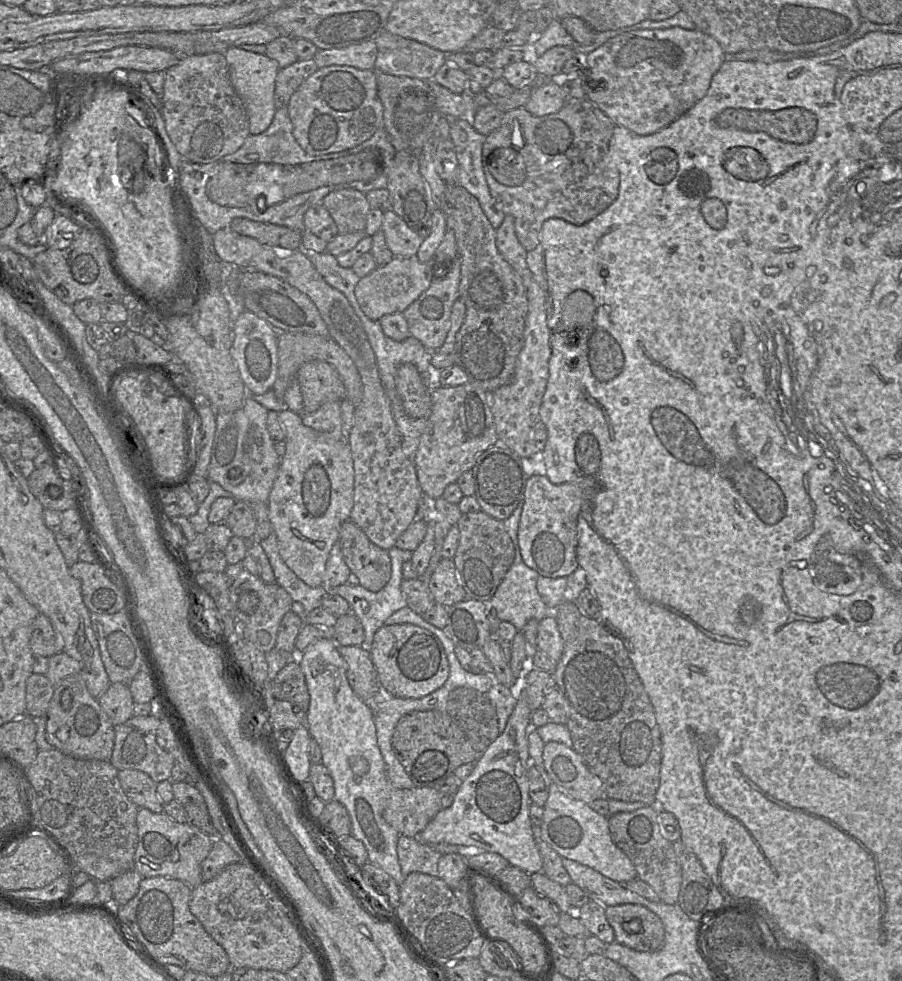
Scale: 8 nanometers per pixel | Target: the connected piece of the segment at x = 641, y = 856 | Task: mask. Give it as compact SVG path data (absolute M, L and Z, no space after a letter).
M644 806L633 812L620 812L614 815L610 815L608 817L609 830L610 830L612 841L629 858L629 860L633 864L637 872L637 878L649 884L654 889L654 891L658 894L661 902L666 903L666 904L675 904L675 903L678 903L678 897L679 897L679 892L680 892L681 882L682 882L682 869L678 861L678 858L675 855L672 842L668 841L661 833L661 827L659 824L659 812L660 811L664 811L664 810L660 810L660 808L658 808L657 806Z

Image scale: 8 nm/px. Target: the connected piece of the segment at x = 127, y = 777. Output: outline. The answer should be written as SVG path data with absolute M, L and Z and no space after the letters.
M124 769L118 771L121 787L130 801L139 808L162 813L164 805L157 794L157 783L142 771Z

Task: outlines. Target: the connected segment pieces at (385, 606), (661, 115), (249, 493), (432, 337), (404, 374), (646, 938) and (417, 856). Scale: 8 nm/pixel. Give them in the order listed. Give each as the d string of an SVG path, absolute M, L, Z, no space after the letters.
M393 547L388 550L388 553L391 559L391 577L388 583L380 591L371 592L362 587L360 584L354 585L347 583L336 586L327 591L329 593L340 595L349 603L351 613L353 613L360 620L364 628L365 639L361 646L369 653L376 631L384 625L385 620L388 619L393 613L407 606L407 602L401 587L402 581L404 580L402 566L405 562L412 559L413 551Z
M671 27L619 34L583 58L587 98L616 126L623 126L638 135L650 135L677 120L706 95L713 76L728 55L718 41L698 29Z
M248 394L244 405L234 412L217 413L207 479L231 493L236 501L267 503L281 458L267 429L268 409L252 396Z
M458 256L452 262L451 269L441 278L435 278L426 291L424 291L407 309L403 315L408 323L410 336L419 340L430 351L439 349L447 337L450 328L452 306L459 298L459 285L461 277L461 262Z
M415 365L399 366L395 376L396 390L405 413L411 418L428 419L431 414L431 388L424 383Z
M622 904L605 907L605 916L616 942L641 952L655 952L662 948L664 925L649 909L636 904Z
M399 836L397 856L404 877L412 872L420 872L438 877L438 862L441 854L418 838Z

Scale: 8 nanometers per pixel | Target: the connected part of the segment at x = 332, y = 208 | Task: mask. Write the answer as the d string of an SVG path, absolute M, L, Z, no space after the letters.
M341 189L328 193L322 200L334 219L339 234L364 231L371 207L366 193L355 189Z

